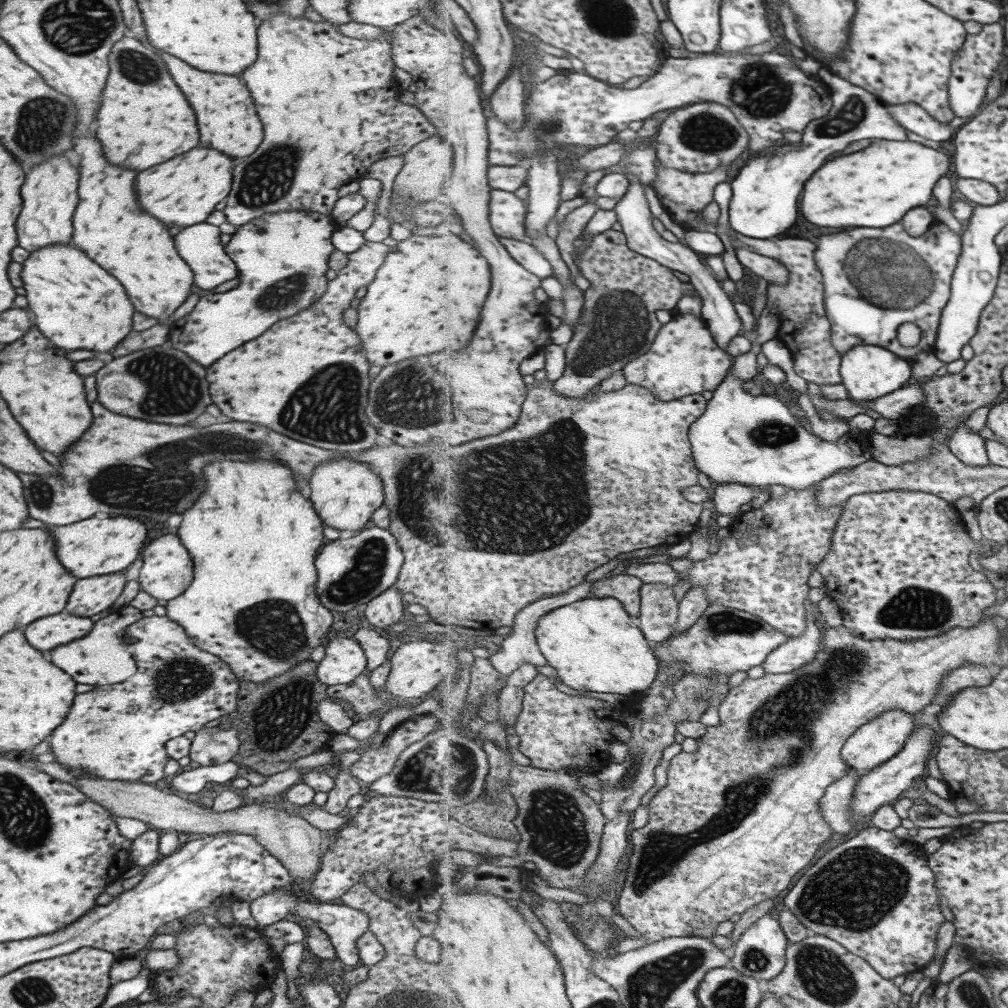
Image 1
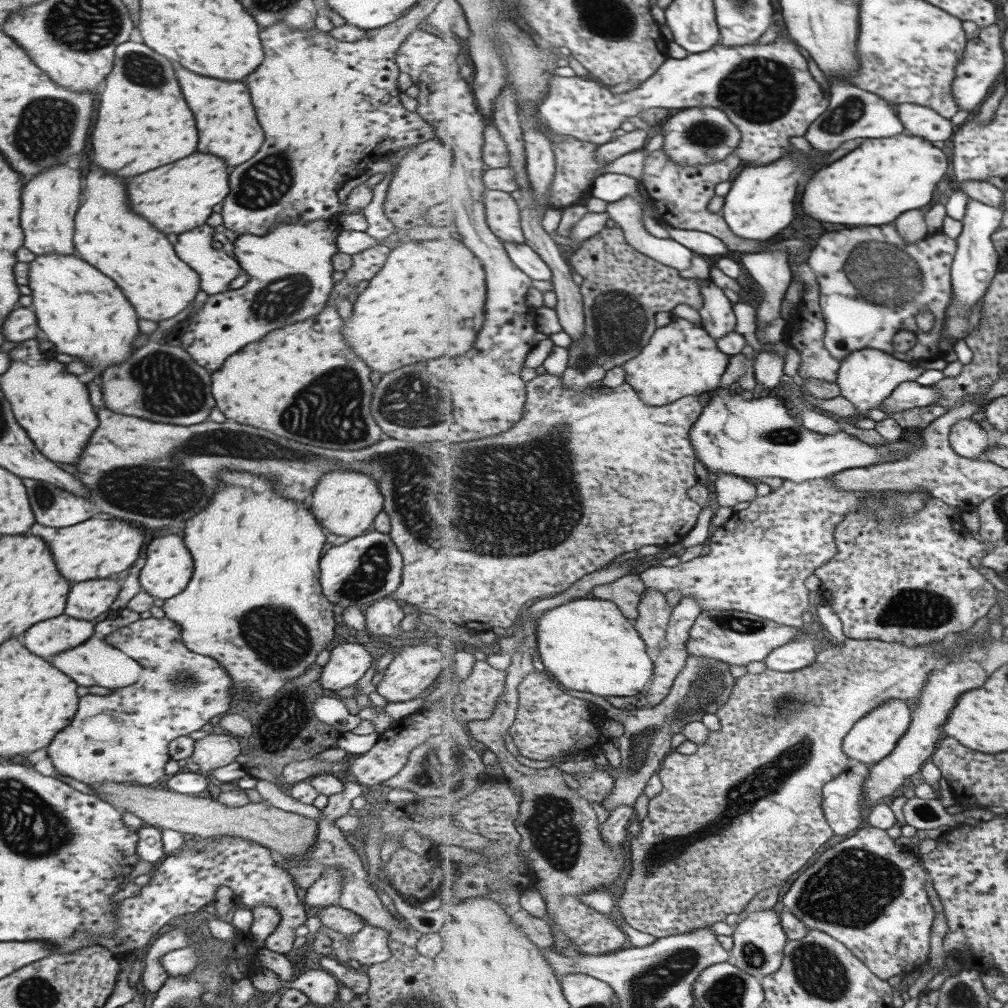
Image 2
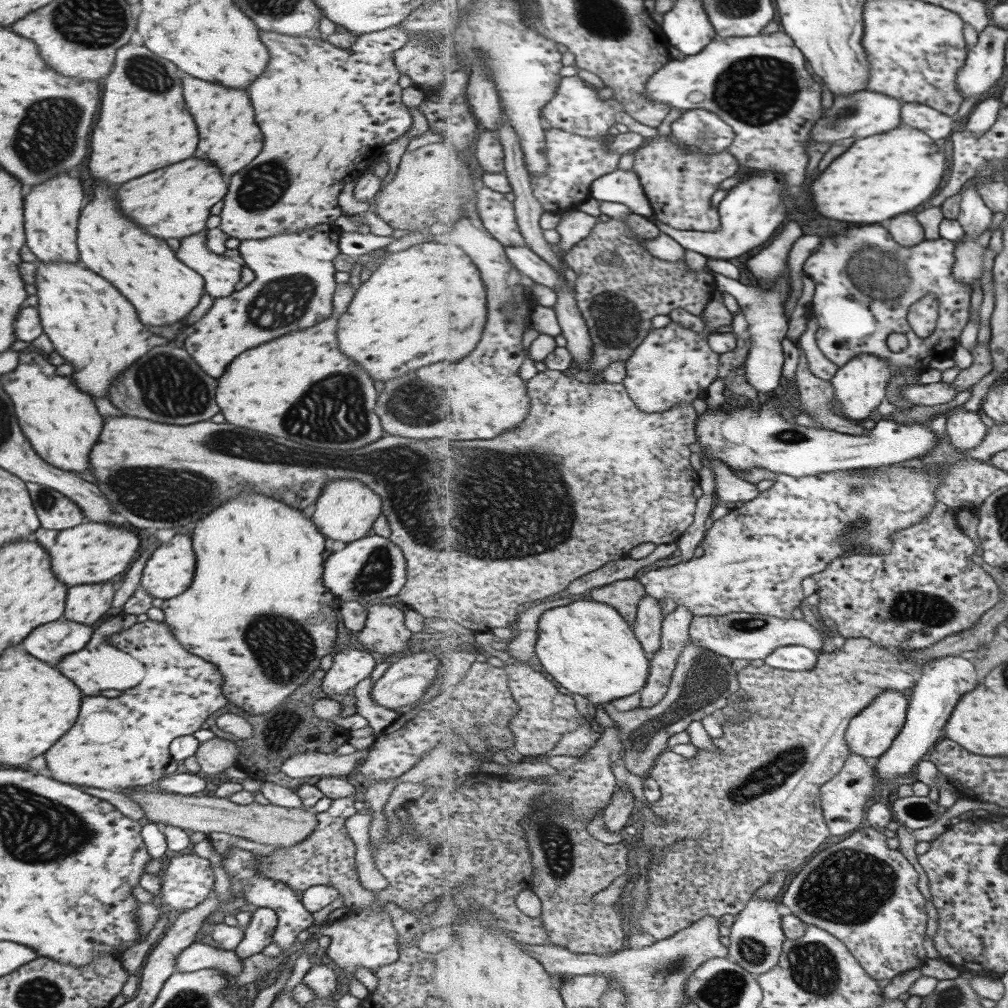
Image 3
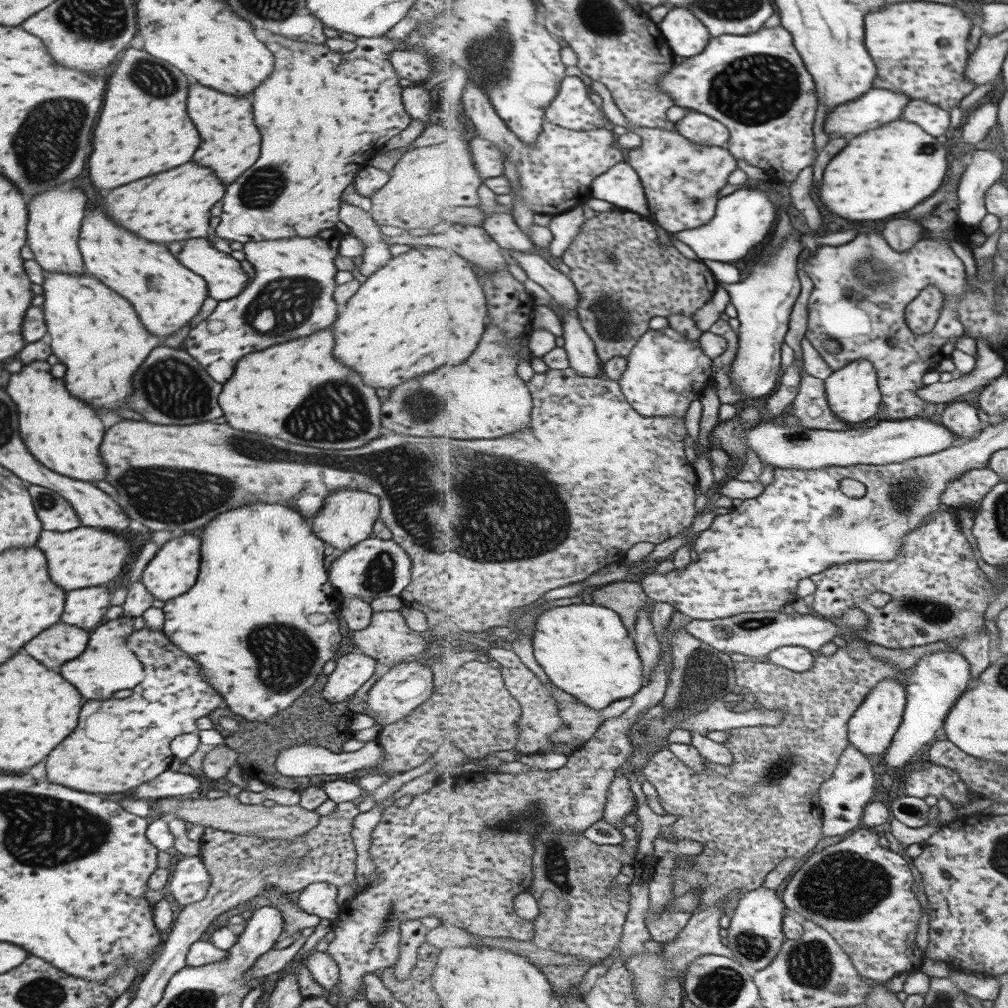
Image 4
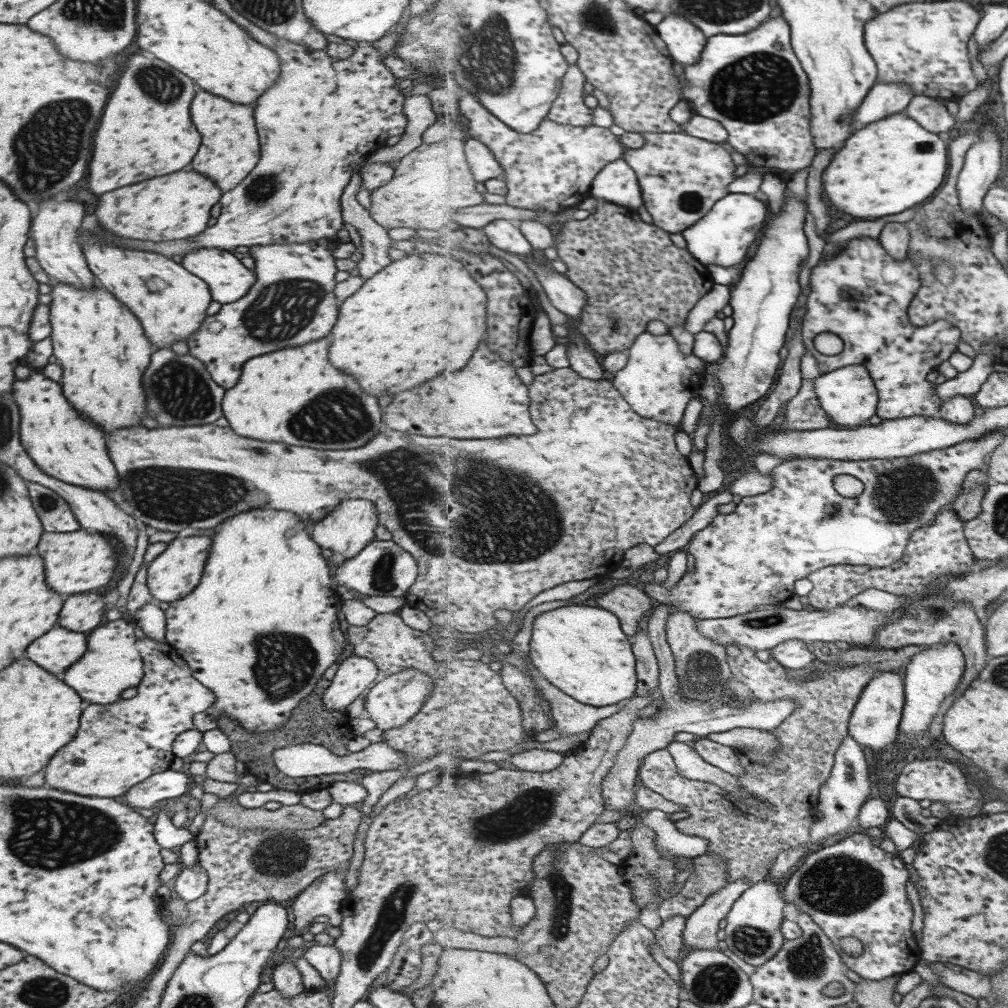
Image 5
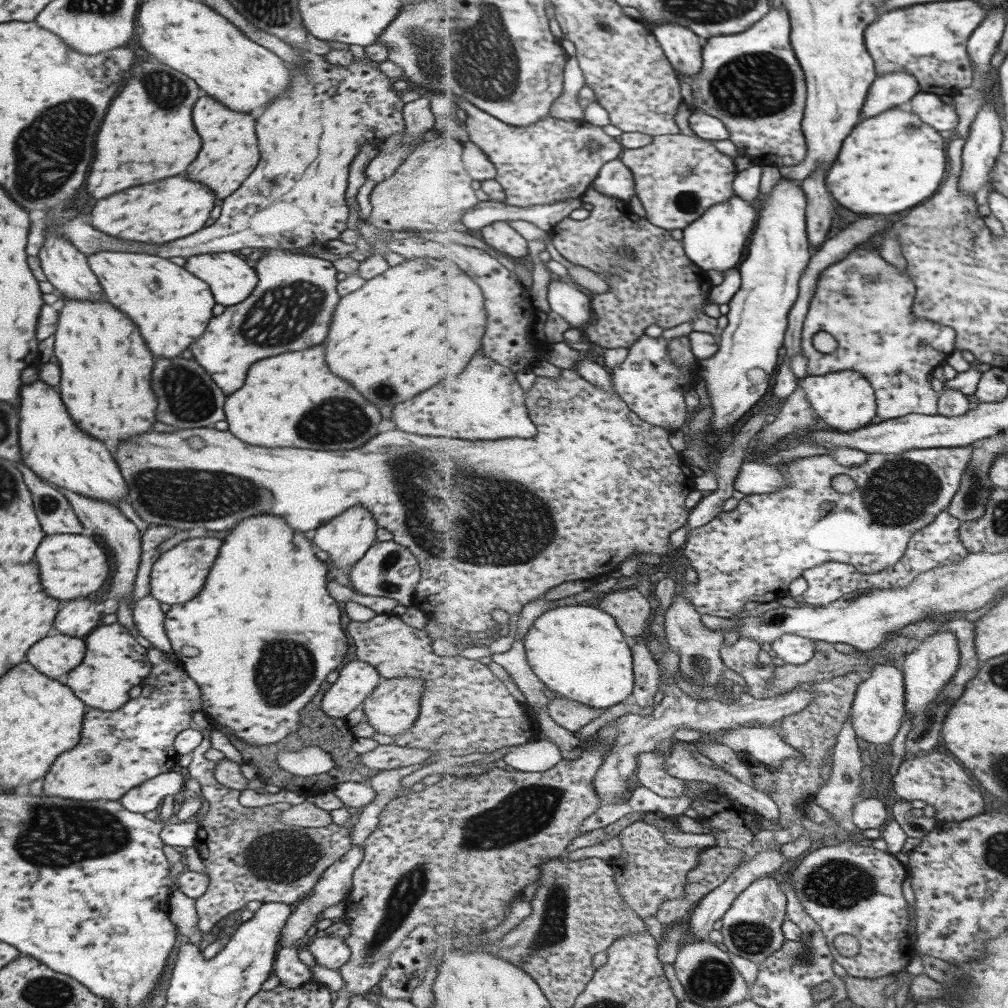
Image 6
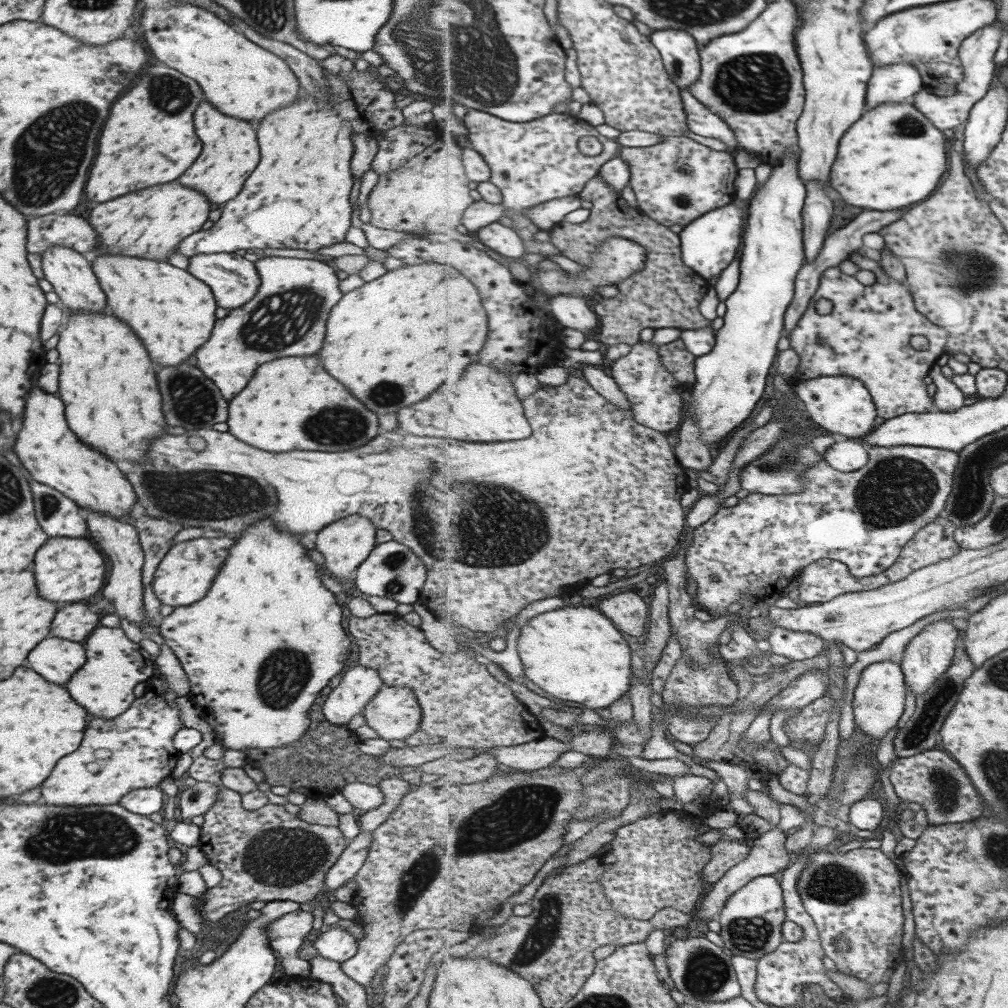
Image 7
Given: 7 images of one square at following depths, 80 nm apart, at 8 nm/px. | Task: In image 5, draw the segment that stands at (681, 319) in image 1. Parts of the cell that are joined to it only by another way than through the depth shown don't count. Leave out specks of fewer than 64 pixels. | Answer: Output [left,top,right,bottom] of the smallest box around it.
[612,330,708,426]

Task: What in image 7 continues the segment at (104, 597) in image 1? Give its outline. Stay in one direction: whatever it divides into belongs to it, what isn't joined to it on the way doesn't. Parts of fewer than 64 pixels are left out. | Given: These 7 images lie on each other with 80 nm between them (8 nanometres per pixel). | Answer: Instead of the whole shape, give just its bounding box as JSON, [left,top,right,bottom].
[49,602,101,643]

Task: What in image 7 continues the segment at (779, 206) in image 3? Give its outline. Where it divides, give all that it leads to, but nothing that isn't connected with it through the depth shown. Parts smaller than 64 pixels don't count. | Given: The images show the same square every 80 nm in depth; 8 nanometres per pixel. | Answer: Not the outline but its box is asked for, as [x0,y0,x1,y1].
[679,202,746,280]

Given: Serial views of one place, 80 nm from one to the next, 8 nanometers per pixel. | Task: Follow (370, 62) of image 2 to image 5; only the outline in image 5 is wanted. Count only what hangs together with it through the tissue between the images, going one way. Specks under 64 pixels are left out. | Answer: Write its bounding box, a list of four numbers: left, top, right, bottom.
[96,38,406,256]

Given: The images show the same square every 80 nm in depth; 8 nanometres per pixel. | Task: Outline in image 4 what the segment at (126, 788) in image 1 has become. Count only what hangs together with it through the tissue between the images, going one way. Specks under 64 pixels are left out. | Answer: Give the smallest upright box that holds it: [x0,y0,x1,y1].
[148,795,319,841]

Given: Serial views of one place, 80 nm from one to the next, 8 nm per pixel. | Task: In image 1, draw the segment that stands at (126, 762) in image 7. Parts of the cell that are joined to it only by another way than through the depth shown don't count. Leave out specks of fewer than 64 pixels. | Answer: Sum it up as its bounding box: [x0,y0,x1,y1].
[51,616,237,784]

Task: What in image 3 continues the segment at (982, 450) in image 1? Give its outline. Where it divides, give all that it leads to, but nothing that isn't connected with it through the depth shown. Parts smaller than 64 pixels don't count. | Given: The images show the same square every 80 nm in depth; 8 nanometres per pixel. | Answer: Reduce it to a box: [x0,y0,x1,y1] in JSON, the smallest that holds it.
[947,407,989,450]

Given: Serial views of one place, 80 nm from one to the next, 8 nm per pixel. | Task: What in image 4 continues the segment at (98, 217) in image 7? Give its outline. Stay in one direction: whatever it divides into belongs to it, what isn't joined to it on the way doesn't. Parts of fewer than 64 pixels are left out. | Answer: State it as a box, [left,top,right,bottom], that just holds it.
[103,162,224,245]

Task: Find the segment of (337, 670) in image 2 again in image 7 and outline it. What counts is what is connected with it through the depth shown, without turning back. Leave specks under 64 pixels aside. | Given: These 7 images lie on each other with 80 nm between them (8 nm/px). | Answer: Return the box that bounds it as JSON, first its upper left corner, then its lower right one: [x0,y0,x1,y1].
[321,665,382,725]

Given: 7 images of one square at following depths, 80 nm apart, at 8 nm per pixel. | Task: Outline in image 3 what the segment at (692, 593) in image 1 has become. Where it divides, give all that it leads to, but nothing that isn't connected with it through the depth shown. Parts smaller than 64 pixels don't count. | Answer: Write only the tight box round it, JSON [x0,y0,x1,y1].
[640,606,694,707]

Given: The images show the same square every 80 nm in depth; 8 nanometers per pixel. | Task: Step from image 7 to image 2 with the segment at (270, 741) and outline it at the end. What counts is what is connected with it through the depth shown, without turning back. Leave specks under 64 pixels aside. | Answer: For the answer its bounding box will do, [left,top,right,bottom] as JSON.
[160,469,335,698]

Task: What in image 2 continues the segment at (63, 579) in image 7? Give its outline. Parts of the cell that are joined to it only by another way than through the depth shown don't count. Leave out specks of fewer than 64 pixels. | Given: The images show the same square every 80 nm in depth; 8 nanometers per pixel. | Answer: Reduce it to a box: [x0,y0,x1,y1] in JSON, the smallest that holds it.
[29,518,143,582]

